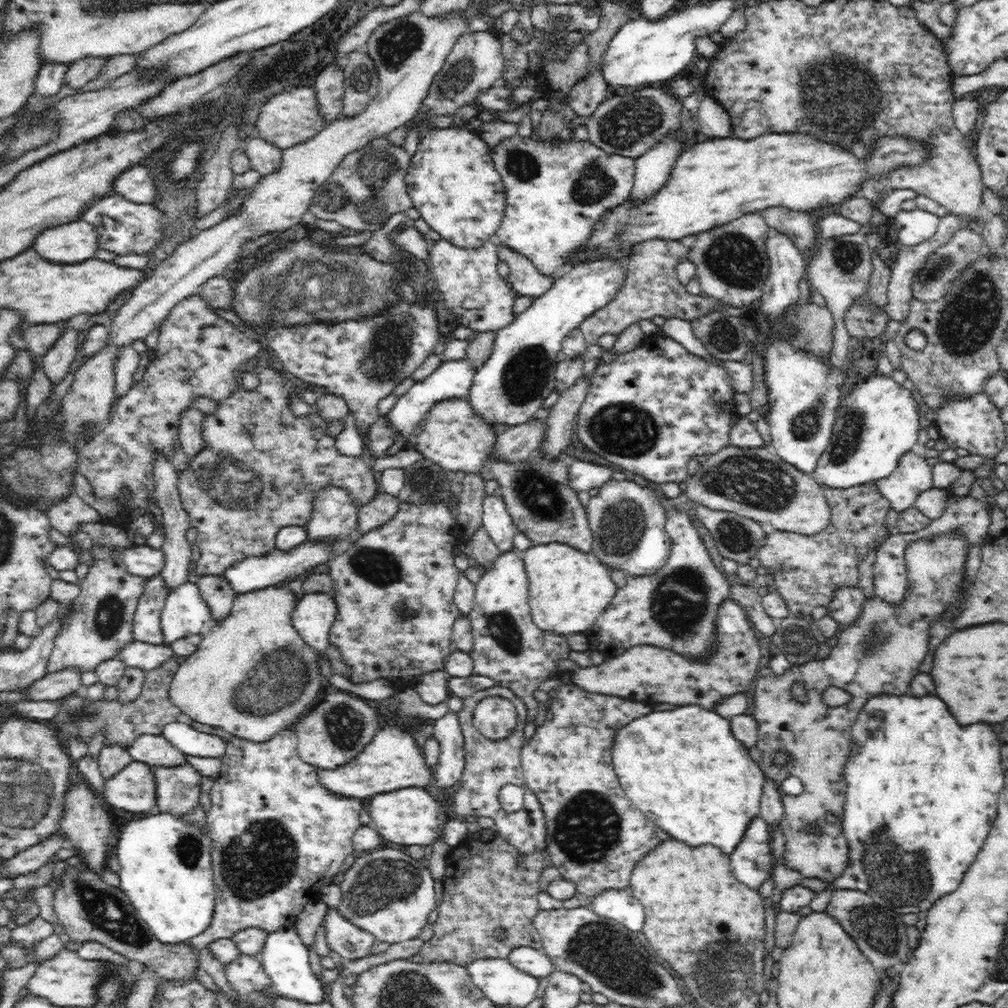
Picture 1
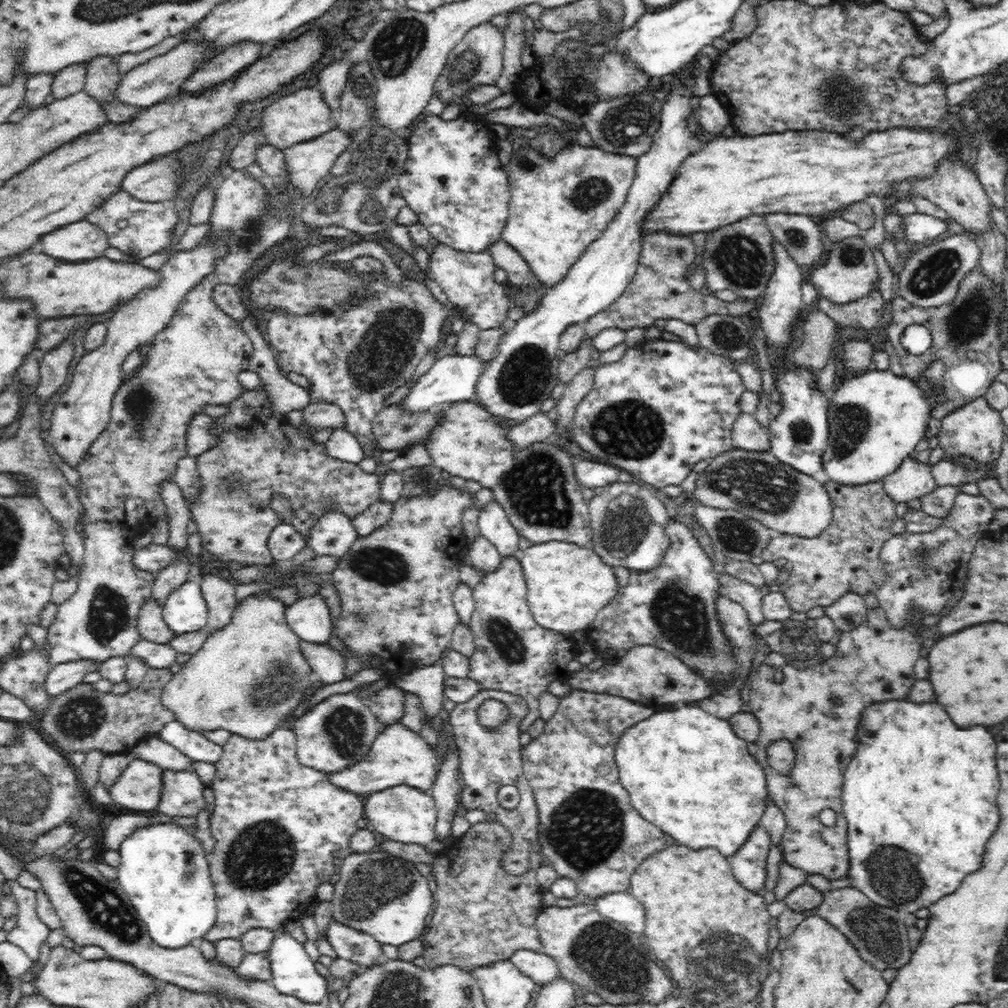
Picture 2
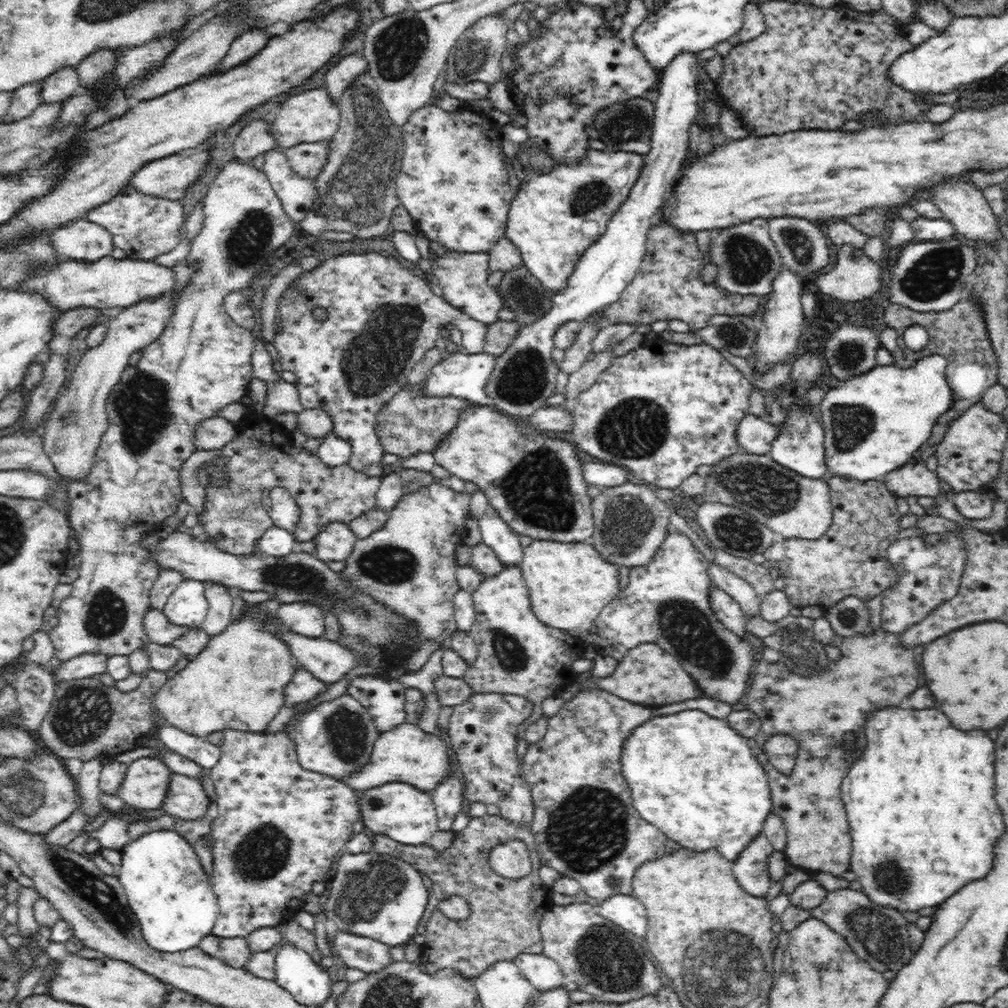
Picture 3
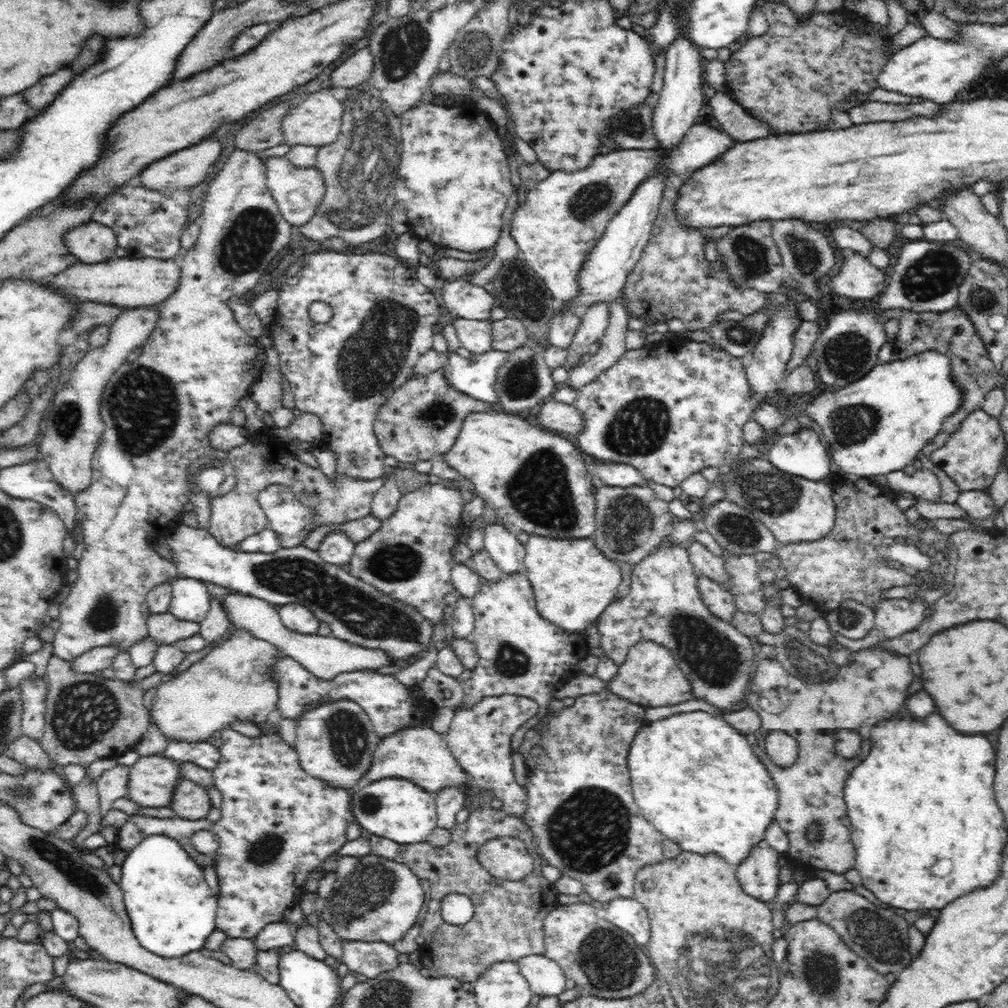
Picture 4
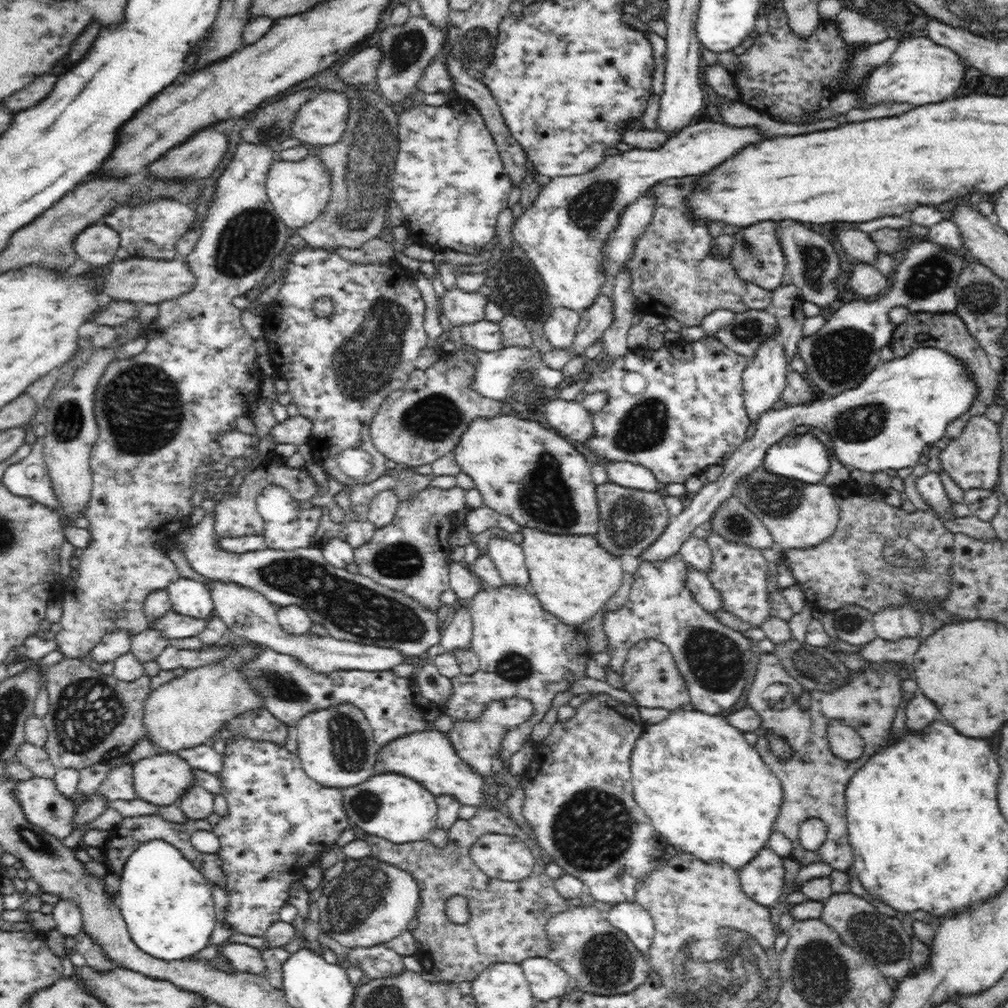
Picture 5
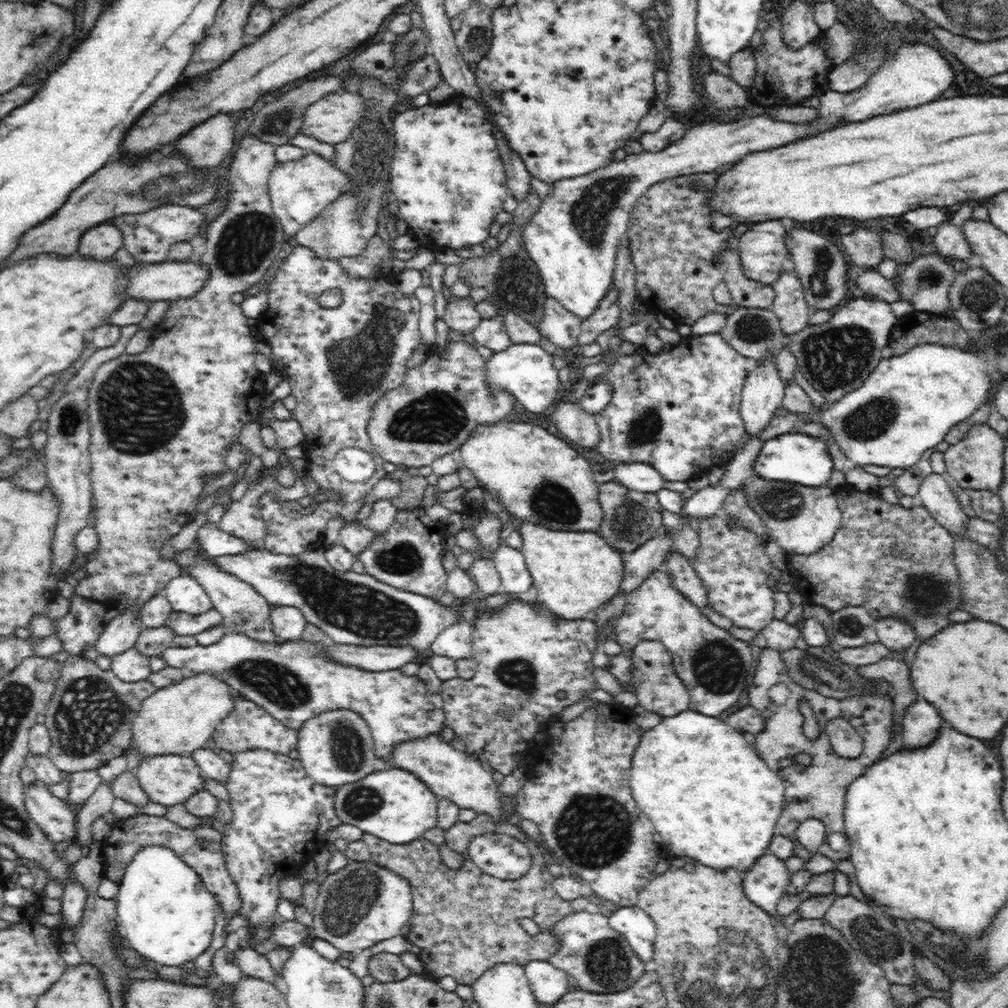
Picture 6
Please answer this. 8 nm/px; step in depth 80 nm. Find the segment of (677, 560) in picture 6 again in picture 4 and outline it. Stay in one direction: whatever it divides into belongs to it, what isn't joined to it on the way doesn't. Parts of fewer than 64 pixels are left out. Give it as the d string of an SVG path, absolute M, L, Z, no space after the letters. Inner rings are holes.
M699 576L697 587L700 590L700 598L702 598L708 611L717 618L728 622L738 612L732 595L720 584L706 576Z

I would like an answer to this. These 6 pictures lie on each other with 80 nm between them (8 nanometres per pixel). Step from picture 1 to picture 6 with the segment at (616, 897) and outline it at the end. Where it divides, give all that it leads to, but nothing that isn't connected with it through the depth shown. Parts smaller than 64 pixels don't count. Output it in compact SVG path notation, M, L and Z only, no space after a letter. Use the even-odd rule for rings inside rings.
M620 907L609 917L610 926L622 934L643 963L653 960L656 926L640 907Z

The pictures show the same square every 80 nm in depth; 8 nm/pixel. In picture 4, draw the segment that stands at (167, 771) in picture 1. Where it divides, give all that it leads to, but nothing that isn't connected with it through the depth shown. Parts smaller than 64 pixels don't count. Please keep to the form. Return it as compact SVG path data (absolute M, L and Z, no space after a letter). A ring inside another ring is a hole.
M182 780L176 788L170 807L179 818L185 820L207 819L210 809L213 808L207 789L192 780Z

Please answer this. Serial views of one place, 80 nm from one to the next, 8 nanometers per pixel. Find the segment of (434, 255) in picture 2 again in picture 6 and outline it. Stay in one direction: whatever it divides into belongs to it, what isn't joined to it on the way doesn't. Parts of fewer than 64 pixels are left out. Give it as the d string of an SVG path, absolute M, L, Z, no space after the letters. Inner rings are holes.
M453 296L445 306L445 313L442 318L450 330L464 337L470 335L471 330L476 328L482 319L469 296L464 299Z

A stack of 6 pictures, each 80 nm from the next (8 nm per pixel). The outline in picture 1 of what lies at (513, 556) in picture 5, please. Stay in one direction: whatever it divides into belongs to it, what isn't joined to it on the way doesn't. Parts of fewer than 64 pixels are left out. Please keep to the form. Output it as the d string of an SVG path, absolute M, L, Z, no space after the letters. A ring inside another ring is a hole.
M499 494L484 497L482 504L481 526L501 554L516 551L514 549L514 538L516 528L512 524L513 518L506 510L506 505Z

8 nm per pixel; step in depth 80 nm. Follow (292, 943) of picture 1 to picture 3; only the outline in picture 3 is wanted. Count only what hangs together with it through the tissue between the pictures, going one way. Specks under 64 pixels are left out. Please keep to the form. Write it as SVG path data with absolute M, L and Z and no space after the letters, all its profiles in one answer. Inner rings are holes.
M284 942L275 953L276 982L304 1006L321 1007L332 992L333 971L315 962L304 950Z

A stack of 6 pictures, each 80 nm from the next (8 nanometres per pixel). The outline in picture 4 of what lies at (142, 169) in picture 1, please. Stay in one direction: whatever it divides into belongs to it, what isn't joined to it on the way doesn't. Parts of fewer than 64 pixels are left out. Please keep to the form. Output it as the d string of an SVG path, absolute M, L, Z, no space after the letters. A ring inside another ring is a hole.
M212 135L204 138L196 145L149 164L141 172L146 188L167 195L176 188L186 188L202 182L208 174L208 168L217 162L222 150L221 142L215 137Z

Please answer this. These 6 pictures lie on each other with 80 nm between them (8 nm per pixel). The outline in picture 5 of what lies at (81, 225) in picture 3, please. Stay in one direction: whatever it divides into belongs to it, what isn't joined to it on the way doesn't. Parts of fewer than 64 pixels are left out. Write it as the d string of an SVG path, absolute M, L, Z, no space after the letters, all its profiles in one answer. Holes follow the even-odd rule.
M98 222L90 225L86 230L83 230L74 239L73 248L79 258L79 262L84 265L107 265L108 262L115 260L116 250L121 246L120 235L111 226Z

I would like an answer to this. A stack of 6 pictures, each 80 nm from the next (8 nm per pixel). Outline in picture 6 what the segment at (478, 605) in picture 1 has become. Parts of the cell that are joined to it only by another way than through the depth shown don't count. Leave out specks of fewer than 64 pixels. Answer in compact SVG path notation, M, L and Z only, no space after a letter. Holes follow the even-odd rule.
M512 595L511 599L508 606L501 607L499 611L488 611L486 614L479 614L472 623L473 658L476 661L476 676L468 680L452 679L444 681L441 685L440 692L443 700L446 726L453 730L454 737L458 737L458 741L464 745L466 751L472 751L472 753L476 753L480 759L486 759L499 777L514 774L514 770L518 768L518 758L529 750L528 747L536 740L536 734L546 732L553 721L560 719L564 708L571 704L576 704L576 702L582 700L585 695L589 695L590 692L599 688L594 679L593 670L596 666L592 662L592 656L595 652L602 650L600 645L602 642L612 640L616 637L615 630L607 628L607 623L599 629L594 621L587 621L585 619L580 621L568 621L564 619L562 622L556 622L556 619L553 619L553 614L547 609L540 611L540 607L533 607L531 604L522 602L522 600L519 600L518 597L514 595ZM601 636L604 637L603 641L599 640ZM558 692L565 694L566 699L557 698L556 695ZM496 715L498 715L498 718L496 718Z

